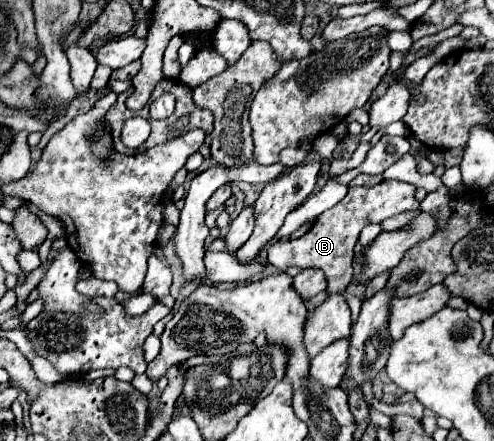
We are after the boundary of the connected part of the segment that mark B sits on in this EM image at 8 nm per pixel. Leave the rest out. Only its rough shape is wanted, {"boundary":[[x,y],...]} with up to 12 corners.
{"boundary":[[398,180],[350,186],[312,228],[268,246],[268,264],[320,268],[328,292],[352,280],[366,224],[418,210]]}

